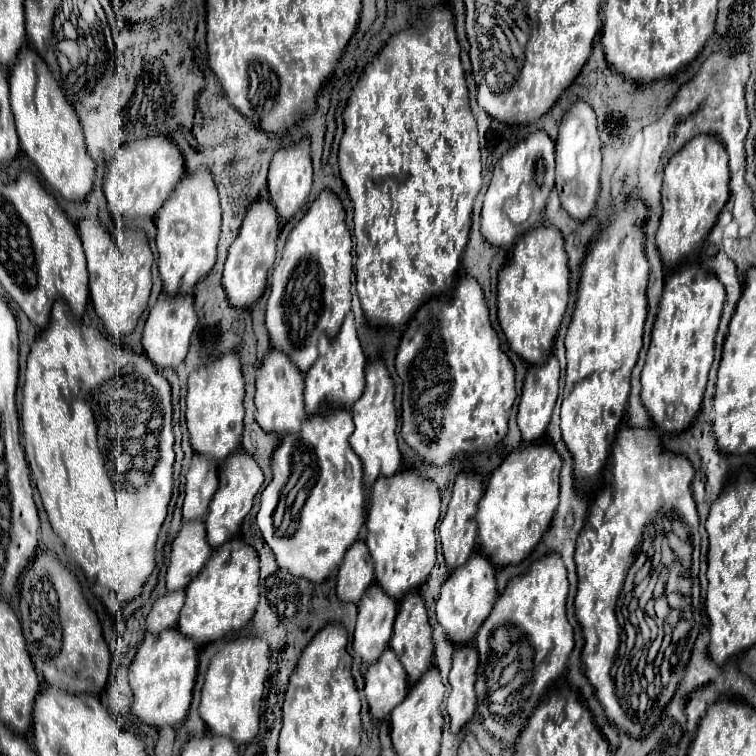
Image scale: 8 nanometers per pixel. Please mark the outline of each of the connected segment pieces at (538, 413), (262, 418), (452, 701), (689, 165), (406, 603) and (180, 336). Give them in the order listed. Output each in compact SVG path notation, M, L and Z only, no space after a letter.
M550 357L540 369L528 371L518 405L518 427L524 443L538 443L546 437L546 427L558 399L558 381L560 367L556 357Z
M274 347L270 349L260 367L254 403L256 403L256 423L266 433L276 433L284 437L288 433L300 431L302 423L308 419L308 413L304 409L304 373L298 371L298 367L294 367L290 359L286 359L286 355L282 355L282 351Z
M456 647L450 669L450 695L446 699L446 711L450 717L452 733L460 733L462 727L476 713L476 669L478 669L478 653L470 647Z
M712 135L690 139L666 165L662 177L662 217L656 231L656 249L662 263L678 265L712 231L722 207L730 199L728 155L722 141Z
M412 591L410 595L406 595L406 599L400 601L398 619L394 623L394 635L392 635L392 641L390 641L390 649L398 655L402 667L408 675L410 685L414 685L432 667L432 655L434 655L432 627L428 623L428 613L426 613L424 599L416 591Z
M160 295L158 303L150 309L150 315L146 319L146 327L142 333L142 347L146 351L146 357L156 365L156 369L166 367L178 367L190 347L190 337L196 327L196 311L194 311L194 299L188 295L182 297L170 297Z

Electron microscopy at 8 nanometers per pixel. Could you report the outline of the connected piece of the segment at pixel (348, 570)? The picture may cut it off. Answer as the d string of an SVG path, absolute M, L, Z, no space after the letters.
M356 541L344 555L338 569L336 593L340 601L360 603L366 587L374 583L374 561L364 541Z

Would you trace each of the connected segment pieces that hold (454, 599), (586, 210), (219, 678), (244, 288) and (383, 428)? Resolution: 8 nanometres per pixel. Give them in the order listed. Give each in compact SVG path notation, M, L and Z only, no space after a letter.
M472 555L468 563L458 567L458 571L446 579L436 603L436 617L444 627L448 641L454 645L468 645L476 637L484 619L490 615L496 597L496 567L490 563L490 559L486 559L486 555Z
M580 101L572 105L572 109L566 113L556 139L556 191L560 195L562 207L572 219L588 221L592 217L600 195L600 171L602 151L596 115L588 103Z
M244 637L226 643L212 659L200 699L200 717L214 735L230 737L238 745L248 745L260 729L260 703L268 679L270 647L266 639Z
M258 199L258 203L250 205L250 211L246 211L246 217L242 221L242 231L238 233L236 241L232 243L228 251L228 259L224 263L224 289L228 301L236 309L248 309L252 303L260 299L260 295L266 289L266 277L268 271L276 259L276 237L280 231L280 221L274 205L266 199Z
M374 361L366 369L366 389L362 397L352 405L352 417L356 423L354 433L350 435L350 445L362 461L364 487L366 493L372 493L372 485L380 477L392 477L402 469L402 453L396 439L396 409L394 409L394 383L382 361Z

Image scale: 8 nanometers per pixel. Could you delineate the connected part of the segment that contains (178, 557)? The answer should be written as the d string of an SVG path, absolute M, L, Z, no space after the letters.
M186 521L172 545L172 559L166 573L168 591L186 589L206 565L210 553L212 547L206 539L204 521Z

